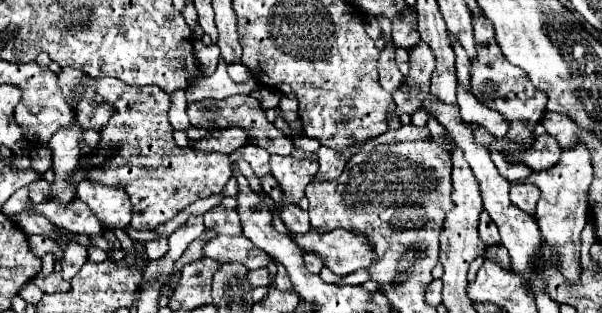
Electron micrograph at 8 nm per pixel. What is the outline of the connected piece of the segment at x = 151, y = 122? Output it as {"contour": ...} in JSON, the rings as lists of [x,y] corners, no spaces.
{"contour":[[[98,77],[94,103],[110,103],[114,107],[114,115],[110,117],[108,125],[98,131],[100,133],[98,149],[104,149],[108,145],[114,145],[114,147],[110,149],[112,155],[104,157],[102,165],[88,167],[92,157],[82,157],[80,163],[86,167],[84,173],[86,173],[88,181],[122,187],[130,195],[130,201],[134,207],[130,227],[134,227],[138,231],[140,229],[156,229],[160,223],[170,221],[174,215],[184,211],[194,201],[198,201],[202,197],[218,195],[222,191],[222,187],[228,183],[228,179],[232,175],[232,161],[228,155],[214,153],[214,151],[208,151],[208,153],[196,151],[190,147],[178,147],[174,143],[174,137],[172,137],[174,129],[168,123],[170,95],[166,95],[162,89],[158,89],[158,87],[130,87],[114,77]]]}

